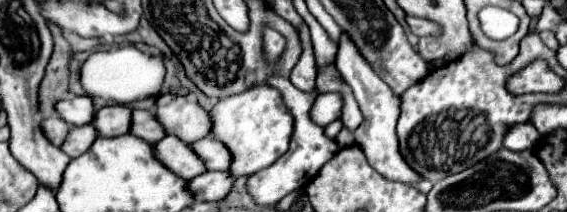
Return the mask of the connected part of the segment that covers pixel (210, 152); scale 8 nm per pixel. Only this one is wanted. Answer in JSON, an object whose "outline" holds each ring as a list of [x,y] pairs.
{"outline":[[[207,137],[207,139],[201,139],[193,145],[199,155],[203,155],[203,161],[207,163],[207,169],[215,169],[215,171],[227,171],[233,157],[229,155],[231,151],[227,147],[223,147],[223,143],[219,143],[217,139],[213,137]]]}

